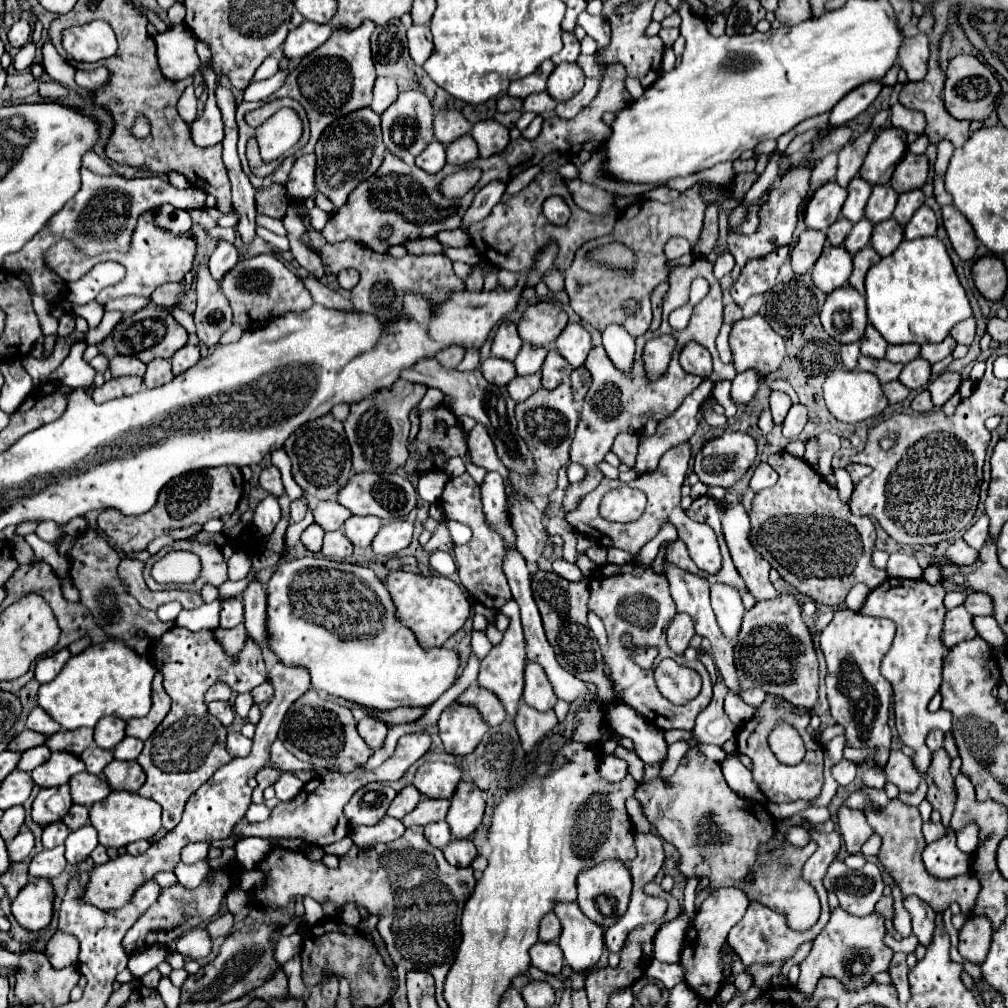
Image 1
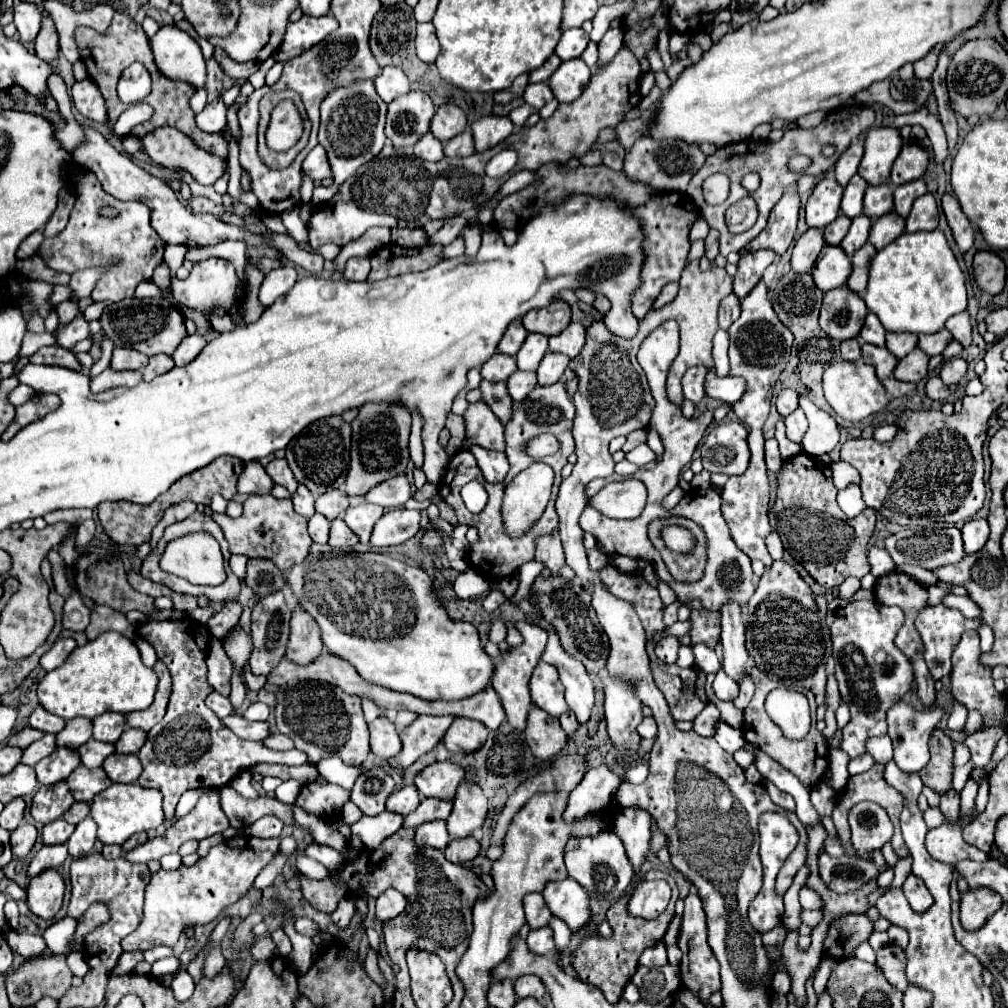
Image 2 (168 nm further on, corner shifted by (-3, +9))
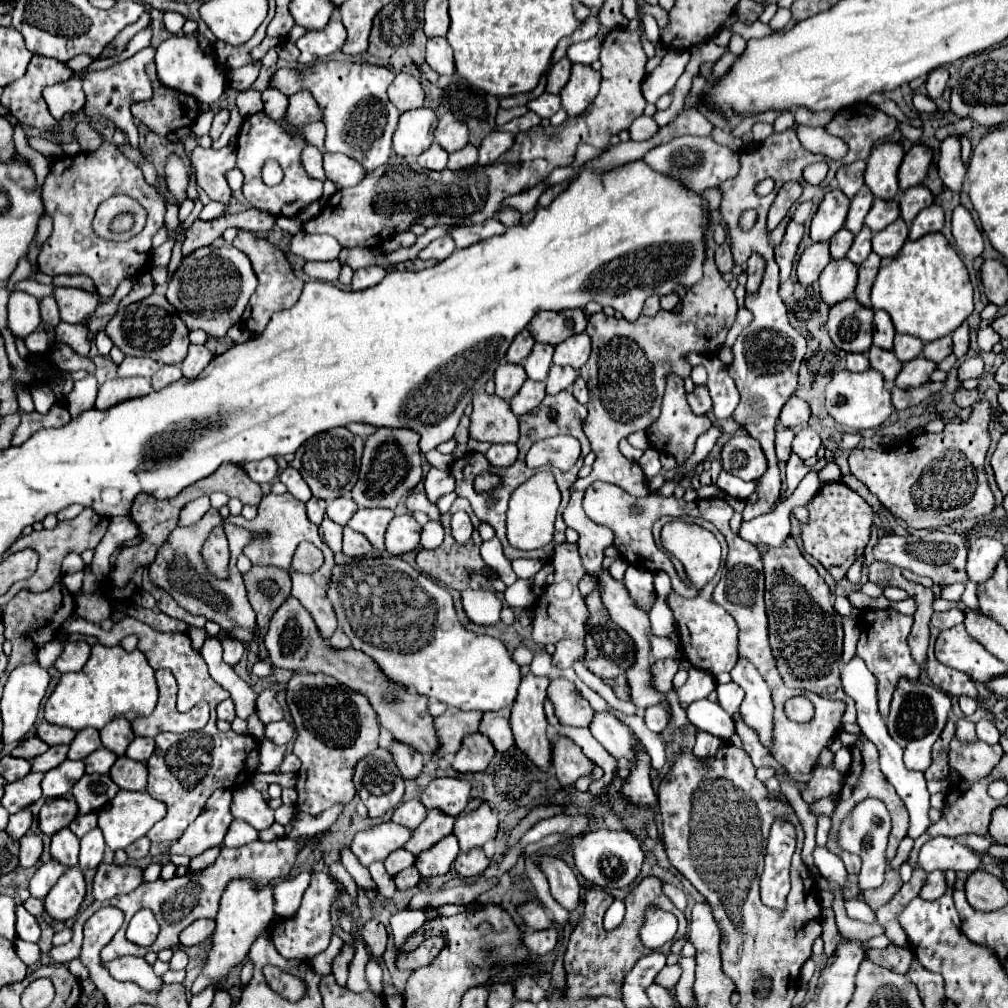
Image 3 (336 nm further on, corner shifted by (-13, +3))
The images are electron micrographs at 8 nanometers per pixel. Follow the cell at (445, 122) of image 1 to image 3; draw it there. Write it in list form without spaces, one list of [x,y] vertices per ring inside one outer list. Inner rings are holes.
[[[446,113],[436,127],[436,143],[444,147],[448,153],[462,149],[468,143],[468,125],[456,119],[452,113]]]

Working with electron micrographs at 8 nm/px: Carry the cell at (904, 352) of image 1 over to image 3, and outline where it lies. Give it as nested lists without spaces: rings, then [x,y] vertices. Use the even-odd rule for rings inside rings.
[[[898,333],[892,351],[894,351],[894,355],[896,355],[902,363],[906,363],[906,361],[912,361],[912,359],[916,359],[918,355],[922,355],[922,349],[924,349],[924,343],[922,343],[918,337]]]

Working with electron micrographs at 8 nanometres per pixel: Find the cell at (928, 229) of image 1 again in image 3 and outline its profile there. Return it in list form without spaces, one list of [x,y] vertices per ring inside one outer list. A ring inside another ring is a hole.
[[[934,203],[928,209],[922,209],[918,213],[918,217],[912,221],[910,239],[916,241],[916,239],[920,239],[926,233],[942,231],[942,227],[944,227],[944,209],[938,203]]]

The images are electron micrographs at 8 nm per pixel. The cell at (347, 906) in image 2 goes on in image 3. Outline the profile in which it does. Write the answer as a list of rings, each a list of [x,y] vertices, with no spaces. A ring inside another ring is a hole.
[[[344,943],[344,947],[342,947],[342,951],[338,953],[338,957],[332,961],[332,975],[334,975],[334,979],[336,979],[340,985],[346,983],[348,965],[350,965],[352,957],[354,957],[354,945]]]

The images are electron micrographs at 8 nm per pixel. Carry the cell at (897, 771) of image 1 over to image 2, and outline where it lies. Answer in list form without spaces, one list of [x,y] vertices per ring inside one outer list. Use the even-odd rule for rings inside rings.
[[[898,701],[894,703],[894,707],[890,707],[890,713],[886,713],[886,721],[888,721],[888,737],[894,743],[894,761],[902,771],[920,771],[928,759],[928,739],[932,735],[932,731],[936,729],[936,725],[940,723],[944,715],[944,709],[940,707],[930,707],[930,709],[922,709],[918,711],[912,703],[906,701]]]

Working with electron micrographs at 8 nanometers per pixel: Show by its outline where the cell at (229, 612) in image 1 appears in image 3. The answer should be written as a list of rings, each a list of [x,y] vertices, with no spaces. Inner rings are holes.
[[[224,633],[224,637],[220,641],[222,641],[222,649],[224,649],[224,661],[234,667],[244,655],[244,643],[228,633]]]

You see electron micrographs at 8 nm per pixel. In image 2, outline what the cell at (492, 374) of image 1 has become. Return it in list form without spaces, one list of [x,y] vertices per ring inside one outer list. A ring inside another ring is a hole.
[[[494,353],[492,359],[488,359],[482,365],[482,377],[486,381],[508,381],[508,377],[516,371],[516,359],[510,355]]]

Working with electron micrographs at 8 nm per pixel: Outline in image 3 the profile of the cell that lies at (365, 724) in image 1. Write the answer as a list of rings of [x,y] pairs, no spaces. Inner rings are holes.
[[[394,739],[390,743],[388,751],[392,753],[392,759],[394,759],[394,763],[400,769],[400,773],[402,773],[404,779],[418,777],[422,765],[424,765],[424,759],[422,759],[422,755],[416,749],[412,749],[412,747],[408,747],[408,745],[404,745],[404,743],[400,743],[400,741]]]

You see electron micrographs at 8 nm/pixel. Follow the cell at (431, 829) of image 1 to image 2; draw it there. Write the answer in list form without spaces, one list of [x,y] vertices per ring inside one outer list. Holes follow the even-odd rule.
[[[430,821],[424,823],[416,829],[416,843],[418,847],[434,847],[434,849],[444,849],[450,841],[448,829],[444,821]]]

